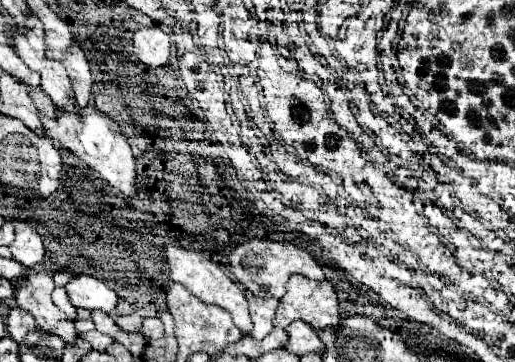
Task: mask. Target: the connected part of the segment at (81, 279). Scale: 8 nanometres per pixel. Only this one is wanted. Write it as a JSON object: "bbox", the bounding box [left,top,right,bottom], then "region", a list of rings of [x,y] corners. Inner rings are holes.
{"bbox":[65,274,117,312],"region":[[[85,274],[75,276],[65,286],[65,290],[75,308],[85,308],[85,310],[99,308],[111,312],[117,306],[117,294],[93,276],[85,276]]]}

